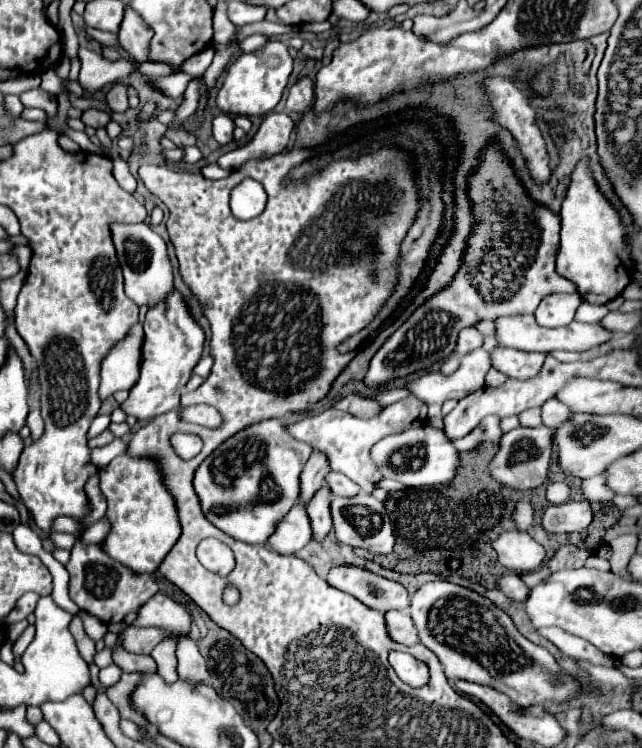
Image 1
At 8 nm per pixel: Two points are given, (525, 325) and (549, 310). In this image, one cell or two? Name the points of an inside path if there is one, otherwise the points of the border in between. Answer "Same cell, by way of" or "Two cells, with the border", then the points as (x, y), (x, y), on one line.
Two cells, with the border (535, 315), (537, 323), (540, 326), (543, 326), (544, 328), (561, 328), (567, 326), (568, 324), (571, 324), (572, 320), (575, 319)

